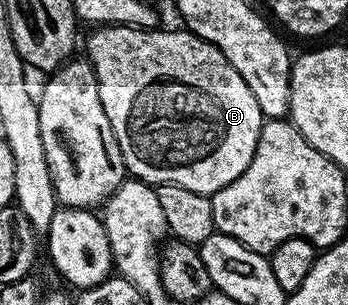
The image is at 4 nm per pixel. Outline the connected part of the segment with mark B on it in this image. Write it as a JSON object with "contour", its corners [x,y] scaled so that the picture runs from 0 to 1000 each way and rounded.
{"contour":[[[316,82],[264,105],[250,193],[279,246],[284,331],[319,397],[359,557],[385,590],[431,607],[489,600],[606,646],[710,554],[756,400],[744,331],[626,154],[540,95],[463,98]]]}

